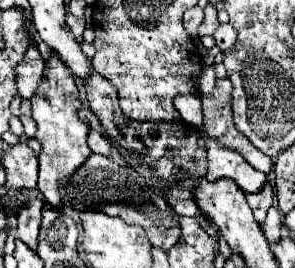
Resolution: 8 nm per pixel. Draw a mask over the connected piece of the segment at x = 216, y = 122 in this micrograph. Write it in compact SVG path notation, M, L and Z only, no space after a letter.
M217 79L217 85L213 93L203 95L203 131L215 137L225 147L235 149L241 153L257 171L269 173L271 159L263 153L259 153L243 133L235 129L233 113L231 113L231 93L233 85L229 79Z

